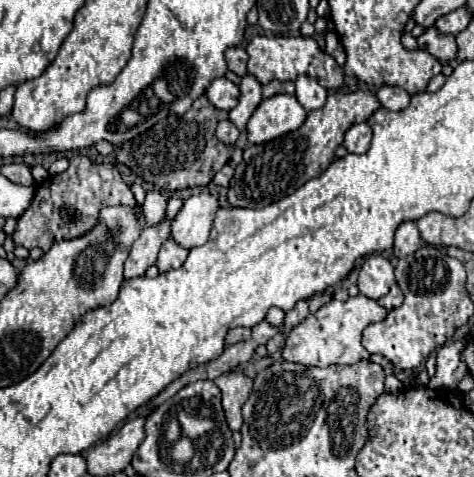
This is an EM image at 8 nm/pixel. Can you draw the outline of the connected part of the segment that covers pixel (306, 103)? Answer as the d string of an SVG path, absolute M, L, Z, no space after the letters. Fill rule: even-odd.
M299 76L297 82L295 82L295 86L297 86L295 98L299 100L299 104L301 104L307 112L317 110L317 108L321 108L321 106L325 104L325 100L327 100L327 90L325 90L319 82L315 82L313 78Z

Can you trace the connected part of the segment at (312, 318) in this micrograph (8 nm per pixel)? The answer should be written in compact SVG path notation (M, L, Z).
M355 296L345 302L331 300L323 304L317 312L309 314L301 324L297 324L285 340L283 346L283 360L297 362L303 366L331 366L331 364L355 364L359 358L369 358L365 348L361 346L361 332L367 324L379 322L387 316L387 310L379 306L375 300L367 296Z

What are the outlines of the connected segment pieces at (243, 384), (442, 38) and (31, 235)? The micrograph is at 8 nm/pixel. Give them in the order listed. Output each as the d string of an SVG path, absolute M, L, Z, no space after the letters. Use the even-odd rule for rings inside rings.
M229 372L229 374L221 374L219 378L215 378L215 384L221 388L221 394L223 394L223 410L225 410L229 428L233 432L241 430L241 424L243 424L241 408L251 394L253 380L241 372Z
M435 26L427 28L427 32L417 38L417 42L419 42L421 50L427 50L435 58L439 58L441 62L451 62L457 58L455 36L439 34L439 30L435 30Z
M73 156L65 174L47 178L35 190L31 206L23 212L17 222L15 234L11 236L17 244L27 250L39 246L43 252L57 240L71 240L85 236L99 220L99 212L105 206L129 206L141 218L141 206L135 202L131 188L121 180L119 170L113 164L93 164L87 156Z

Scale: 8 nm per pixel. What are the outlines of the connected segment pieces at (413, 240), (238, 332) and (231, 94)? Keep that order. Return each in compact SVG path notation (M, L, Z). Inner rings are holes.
M403 222L395 232L395 246L393 252L397 258L405 258L413 254L421 246L421 236L415 222Z
M233 328L225 336L225 344L231 346L231 344L237 344L241 340L247 340L247 338L251 338L251 330L249 328Z
M215 78L211 82L211 86L207 88L205 96L209 98L209 102L215 106L215 108L221 108L221 110L231 110L237 106L239 102L239 86L229 82L227 78Z

